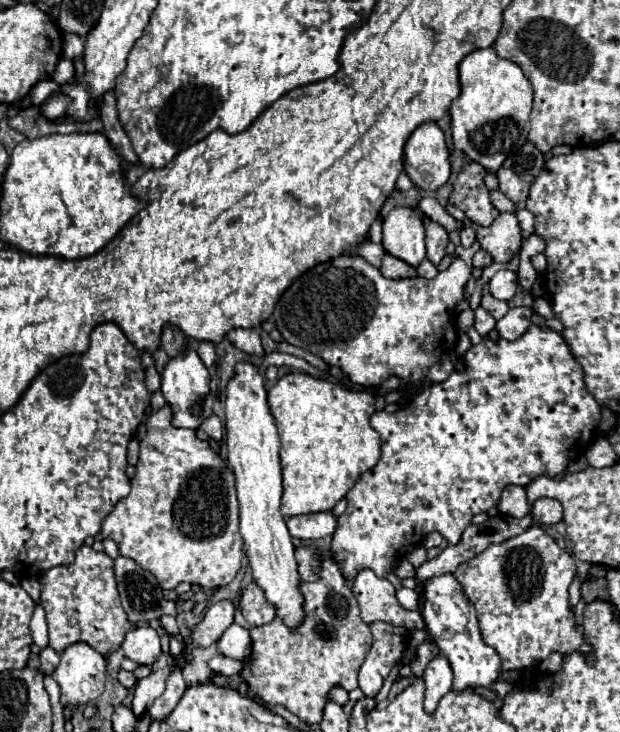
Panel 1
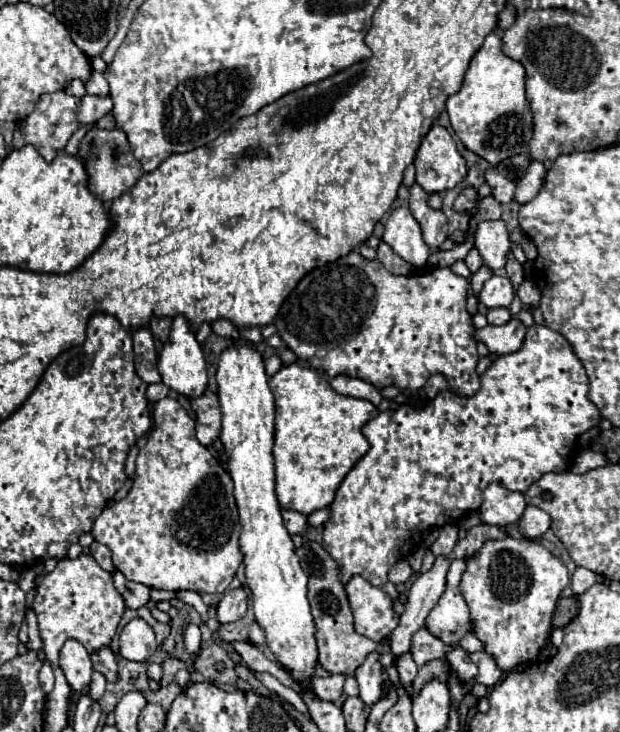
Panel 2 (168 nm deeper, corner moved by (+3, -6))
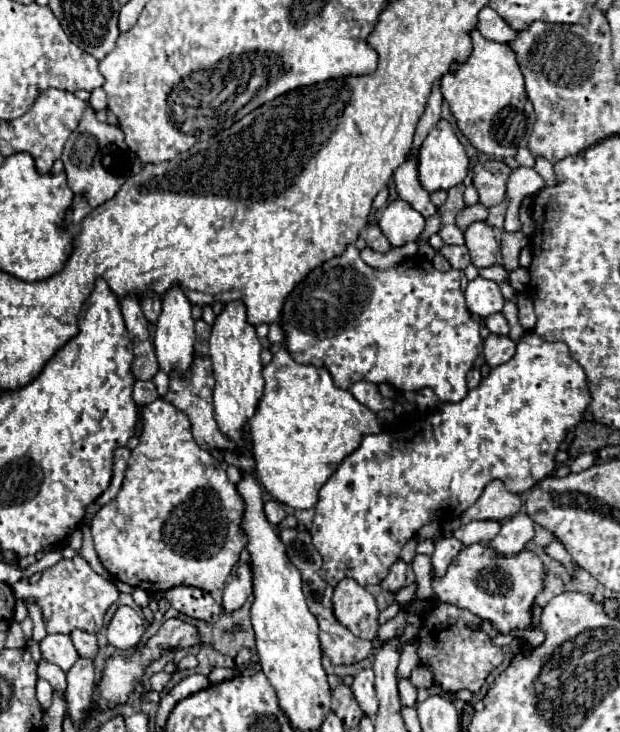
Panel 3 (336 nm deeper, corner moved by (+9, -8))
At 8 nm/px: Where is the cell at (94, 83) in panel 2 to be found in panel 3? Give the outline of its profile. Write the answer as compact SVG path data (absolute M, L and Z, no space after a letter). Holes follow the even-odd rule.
M87 106L79 126L69 136L69 140L63 148L61 162L65 166L67 182L69 182L69 188L73 190L73 194L85 194L93 208L97 208L105 200L111 200L117 194L117 190L121 188L121 184L129 176L135 176L143 166L141 160L127 148L123 130L117 126L99 122L95 118L95 112L91 106Z

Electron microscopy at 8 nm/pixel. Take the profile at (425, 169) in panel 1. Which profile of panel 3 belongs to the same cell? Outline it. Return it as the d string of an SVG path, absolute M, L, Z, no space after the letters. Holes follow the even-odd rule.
M439 120L437 126L423 140L421 150L419 150L419 180L421 180L421 186L427 192L449 190L449 188L453 188L453 186L457 186L465 180L467 170L469 170L469 158L465 154L461 140L457 138L453 126L447 120Z

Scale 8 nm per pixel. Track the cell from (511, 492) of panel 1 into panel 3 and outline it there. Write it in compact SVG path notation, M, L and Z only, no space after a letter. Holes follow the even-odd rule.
M493 480L485 486L479 500L461 516L461 522L469 520L505 520L519 512L521 498L505 488L501 480Z

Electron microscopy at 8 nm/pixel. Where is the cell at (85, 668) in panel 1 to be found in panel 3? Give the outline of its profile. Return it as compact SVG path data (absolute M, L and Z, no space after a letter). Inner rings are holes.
M47 634L41 640L41 654L47 662L57 664L63 672L67 672L79 656L67 634Z

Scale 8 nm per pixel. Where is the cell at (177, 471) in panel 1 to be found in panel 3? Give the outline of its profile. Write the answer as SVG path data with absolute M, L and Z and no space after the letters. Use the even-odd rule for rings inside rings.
M159 398L141 410L141 436L137 448L131 450L123 486L119 494L95 514L91 534L101 564L119 582L145 592L167 592L175 586L195 586L213 592L223 588L247 544L247 536L241 528L243 514L243 498L235 484L229 482L227 472L217 466L217 460L197 446L191 436L189 418Z

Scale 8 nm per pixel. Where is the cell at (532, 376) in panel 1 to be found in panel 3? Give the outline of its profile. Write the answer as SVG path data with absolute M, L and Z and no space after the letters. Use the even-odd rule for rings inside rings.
M527 332L509 362L493 368L461 402L443 404L437 412L429 414L417 432L405 432L403 438L391 432L365 436L361 446L339 464L319 490L319 502L315 504L315 518L309 532L323 558L319 570L321 578L329 586L337 586L343 578L353 578L361 586L379 584L391 564L399 560L401 548L419 528L433 520L459 518L477 502L485 484L491 480L505 482L507 490L513 494L531 490L555 470L555 452L567 432L583 420L589 400L587 376L569 356L569 348L561 342L545 342L535 332Z

